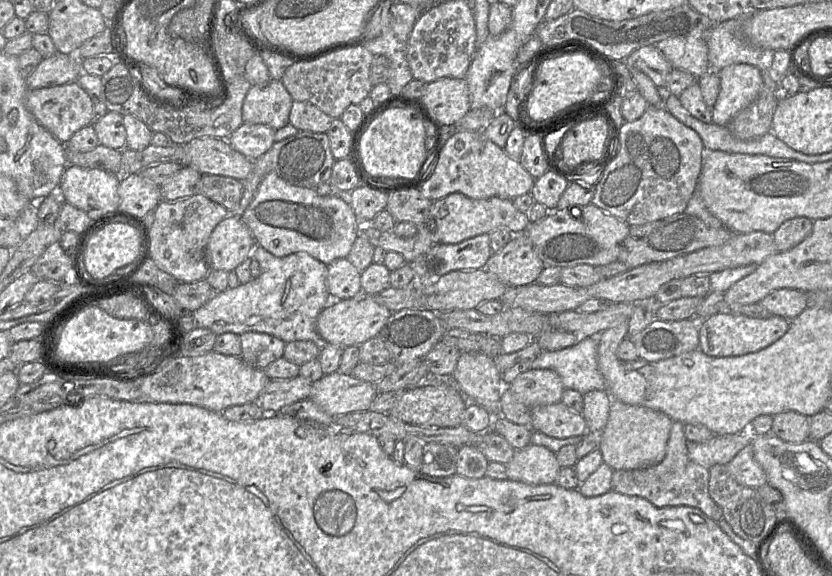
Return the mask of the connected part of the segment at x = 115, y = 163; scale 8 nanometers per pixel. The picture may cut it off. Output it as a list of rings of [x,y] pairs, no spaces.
[[[98,145],[86,152],[68,151],[68,165],[76,165],[84,168],[103,169],[112,173],[118,173],[122,151]]]

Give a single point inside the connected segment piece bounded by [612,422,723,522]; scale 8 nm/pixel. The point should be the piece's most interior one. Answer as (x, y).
(676, 481)

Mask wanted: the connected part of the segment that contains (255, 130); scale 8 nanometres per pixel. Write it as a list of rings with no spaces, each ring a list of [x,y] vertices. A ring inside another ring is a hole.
[[[243,123],[227,140],[236,151],[255,160],[275,143],[275,132],[276,130],[264,124]]]

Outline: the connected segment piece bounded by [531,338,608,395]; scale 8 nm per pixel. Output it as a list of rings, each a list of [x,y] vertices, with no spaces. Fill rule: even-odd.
[[[579,338],[578,342],[558,351],[542,351],[531,362],[532,369],[549,369],[556,372],[565,389],[576,390],[582,395],[592,390],[608,391],[608,386],[597,363],[598,341],[597,338]]]

